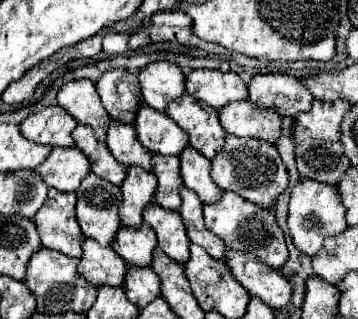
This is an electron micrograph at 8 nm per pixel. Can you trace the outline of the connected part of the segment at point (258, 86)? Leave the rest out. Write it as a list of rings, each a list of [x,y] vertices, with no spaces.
[[[268,73],[254,75],[248,83],[248,99],[260,107],[274,109],[276,113],[296,117],[302,111],[310,111],[312,95],[304,89],[304,83],[292,75]]]

